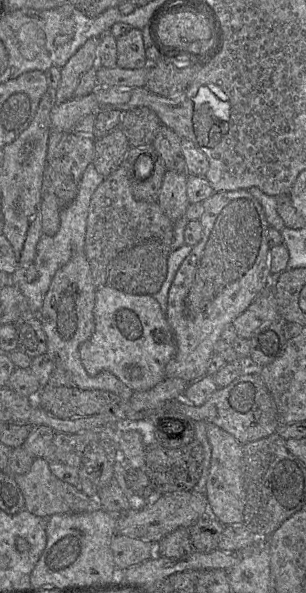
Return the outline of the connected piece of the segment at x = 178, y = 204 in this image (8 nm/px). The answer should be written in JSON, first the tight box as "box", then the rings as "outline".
{"box":[157,170,190,223],"outline":[[[167,170],[163,178],[157,203],[173,223],[185,215],[190,205],[187,196],[187,177],[186,173]]]}

